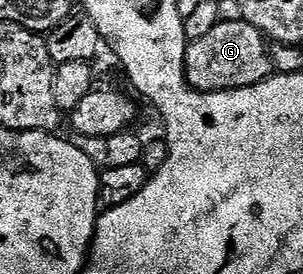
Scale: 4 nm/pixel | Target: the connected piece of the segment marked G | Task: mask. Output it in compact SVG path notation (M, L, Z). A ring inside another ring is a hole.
M220 19L203 38L188 43L185 54L185 74L192 88L198 92L228 92L238 88L252 88L257 82L273 75L269 41L248 20Z

